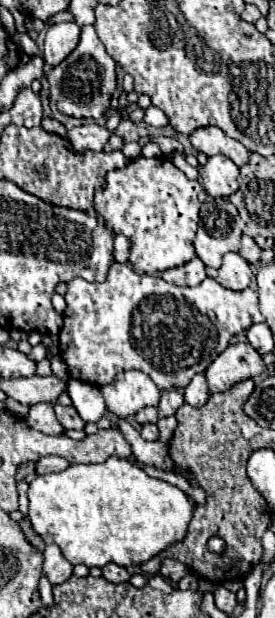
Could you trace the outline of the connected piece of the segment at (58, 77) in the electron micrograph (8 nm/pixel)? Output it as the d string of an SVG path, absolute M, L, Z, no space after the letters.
M93 26L81 28L81 40L77 48L55 68L47 72L51 102L57 104L59 112L73 118L101 118L109 108L111 94L115 90L115 62L107 54Z

